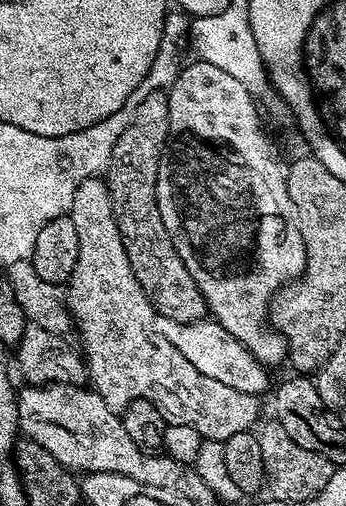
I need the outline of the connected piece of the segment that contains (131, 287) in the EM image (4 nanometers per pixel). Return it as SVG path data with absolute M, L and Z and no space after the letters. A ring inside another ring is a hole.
M98 176L86 177L79 184L77 191L73 195L73 203L71 204L69 216L74 229L77 231L77 251L79 254L77 255L77 267L73 267L73 275L65 289L67 306L71 312L74 332L76 334L79 332L80 342L78 341L78 344L81 346L81 353L85 358L90 384L93 386L95 392L101 395L101 399L105 399L105 407L109 407L109 411L121 415L129 407L129 403L133 403L137 399L145 399L146 401L153 402L161 410L164 417L169 419L170 424L197 427L199 434L208 441L225 442L230 436L237 435L238 432L250 430L260 420L260 398L254 393L233 391L233 387L225 387L225 383L217 383L217 379L209 379L209 375L201 375L201 371L197 371L197 367L193 367L193 363L189 363L189 359L185 359L185 355L181 355L181 351L177 351L177 347L173 347L173 343L169 343L169 339L165 339L162 332L157 328L155 308L151 306L151 301L145 295L145 291L141 291L141 283L137 283L137 275L133 275L133 267L129 263L129 255L125 255L125 243L121 243L121 231L117 231L117 223L113 219L113 203L109 199L106 180L100 179Z

